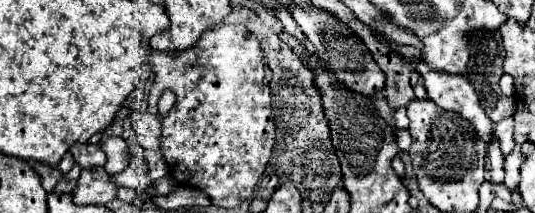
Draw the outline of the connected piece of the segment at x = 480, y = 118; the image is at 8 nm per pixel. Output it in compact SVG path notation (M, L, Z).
M423 62L417 64L417 72L423 76L423 86L427 88L429 98L447 112L455 112L471 122L485 144L493 140L493 122L485 114L479 104L479 96L475 88L467 82L467 78L451 78L451 74L435 74L435 70L427 70Z

